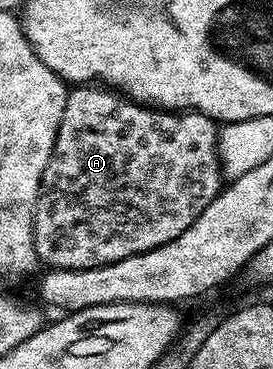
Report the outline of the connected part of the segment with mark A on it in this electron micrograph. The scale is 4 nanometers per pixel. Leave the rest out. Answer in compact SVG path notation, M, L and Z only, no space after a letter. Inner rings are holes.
M99 83L75 86L66 99L62 123L40 184L34 211L36 256L54 269L89 269L118 263L130 255L178 239L222 188L218 125L195 111L169 111L141 105Z

